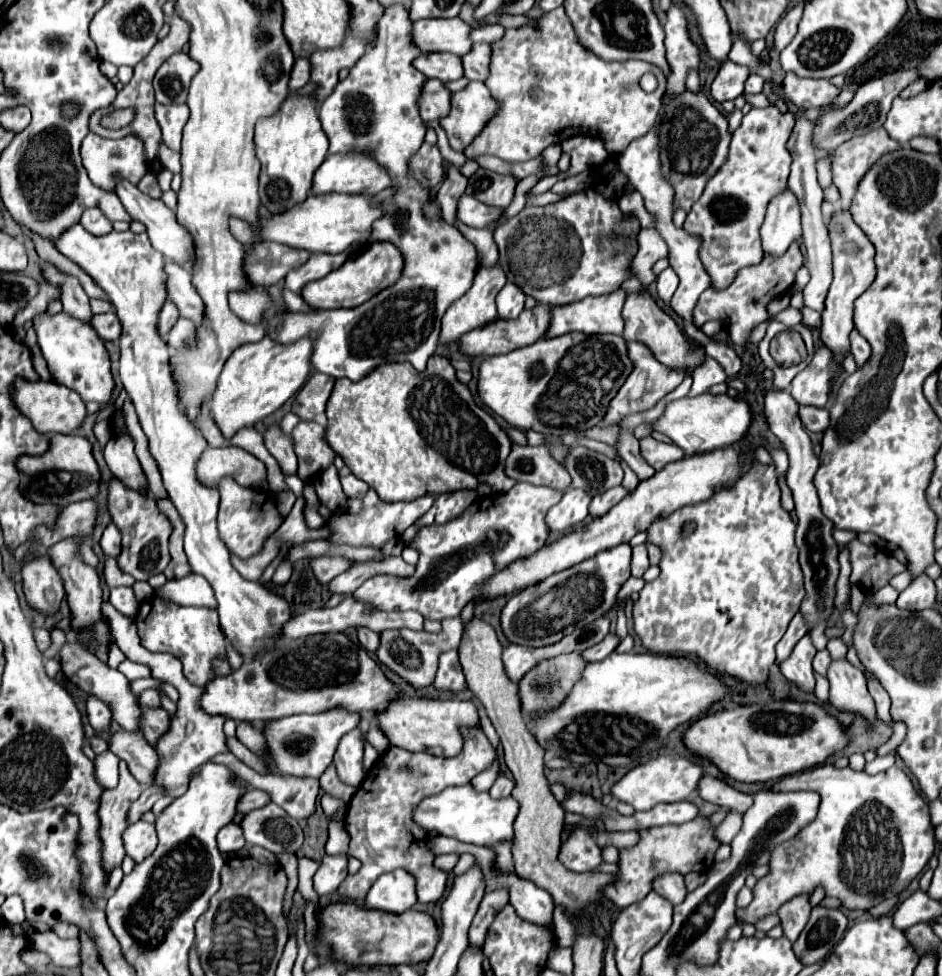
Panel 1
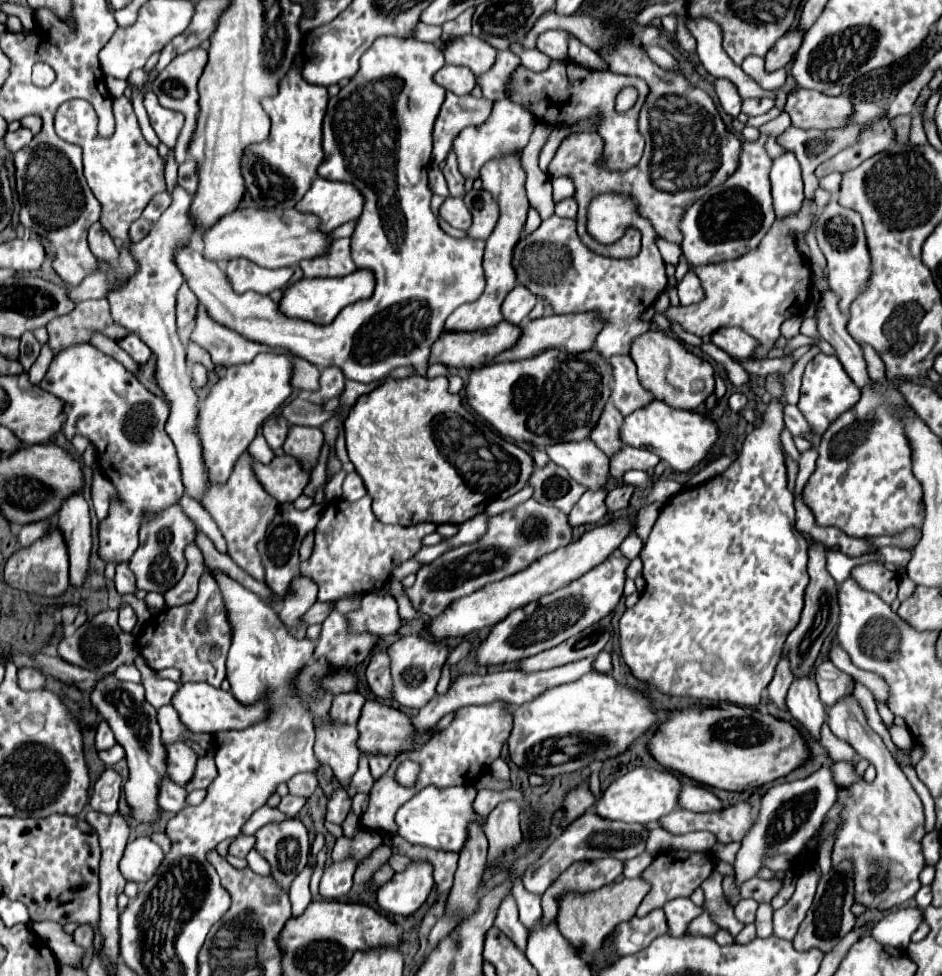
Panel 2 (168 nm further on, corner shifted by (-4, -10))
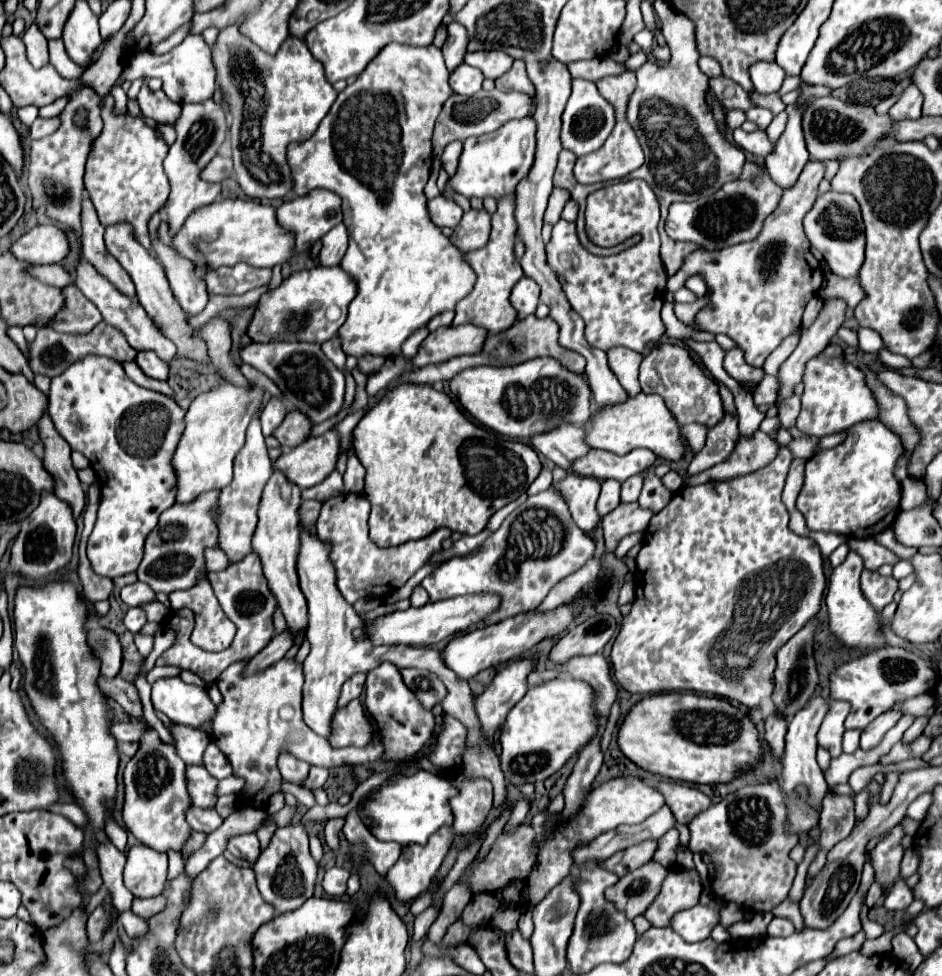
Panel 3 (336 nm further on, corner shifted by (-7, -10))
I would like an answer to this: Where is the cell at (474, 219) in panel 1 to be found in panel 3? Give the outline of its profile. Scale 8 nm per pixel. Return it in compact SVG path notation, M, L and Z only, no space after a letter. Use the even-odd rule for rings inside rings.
M444 196L428 200L428 210L430 210L432 222L436 226L440 226L440 228L444 228L444 226L454 228L460 222L462 214L464 214L464 210L456 202L452 202L452 200L444 198Z

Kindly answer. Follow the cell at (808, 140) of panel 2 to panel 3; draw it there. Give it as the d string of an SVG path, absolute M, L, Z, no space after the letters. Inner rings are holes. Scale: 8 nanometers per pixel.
M742 128L734 130L734 142L742 150L746 150L746 152L750 152L754 156L766 156L776 148L774 144L770 144L766 132L744 132Z

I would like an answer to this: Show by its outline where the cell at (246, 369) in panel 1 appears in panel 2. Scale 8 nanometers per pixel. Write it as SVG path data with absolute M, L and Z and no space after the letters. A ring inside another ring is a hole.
M259 354L249 364L229 366L213 384L199 406L197 436L203 448L203 462L209 476L209 486L225 484L237 458L249 448L261 424L291 396L289 384L291 360L281 354Z

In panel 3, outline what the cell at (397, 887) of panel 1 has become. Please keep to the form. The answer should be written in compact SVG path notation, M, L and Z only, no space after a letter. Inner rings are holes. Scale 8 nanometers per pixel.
M442 828L440 832L436 832L436 834L428 840L428 844L424 844L424 846L420 846L420 844L410 844L410 846L406 846L406 848L402 850L400 860L398 860L398 862L388 870L388 874L386 874L386 882L390 884L390 888L394 890L394 896L396 896L400 902L410 902L410 900L418 898L422 892L426 892L426 890L432 886L432 882L434 882L434 878L436 878L436 874L438 874L438 868L440 868L444 856L448 854L448 848L450 848L450 844L452 844L452 838L454 838L454 832L452 832L450 828Z

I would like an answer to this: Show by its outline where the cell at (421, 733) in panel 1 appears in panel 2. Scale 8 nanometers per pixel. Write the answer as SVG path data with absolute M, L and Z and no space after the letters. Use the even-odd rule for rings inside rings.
M367 700L361 708L357 730L357 748L367 754L391 754L407 750L417 740L417 736L413 736L413 728L409 728L407 714L375 700Z

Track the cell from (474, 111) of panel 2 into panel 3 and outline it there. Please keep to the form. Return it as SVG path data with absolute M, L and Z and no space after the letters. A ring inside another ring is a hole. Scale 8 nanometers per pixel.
M480 90L476 96L460 96L460 94L452 94L438 120L436 120L436 128L434 128L434 138L432 138L432 146L434 146L434 156L440 158L444 148L452 142L452 140L466 140L468 136L482 136L488 132L494 132L496 128L500 128L502 124L506 124L508 120L514 118L524 118L532 114L532 106L530 106L530 98L526 94L520 92L500 92L500 90Z

